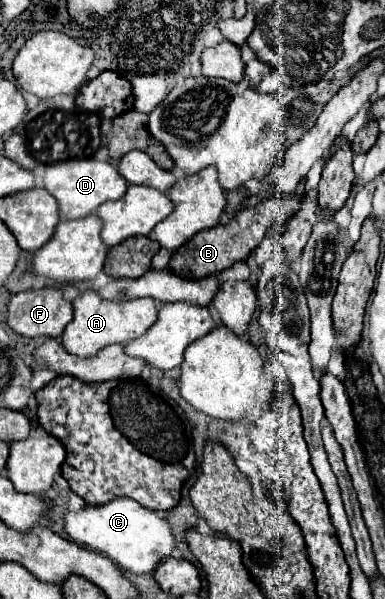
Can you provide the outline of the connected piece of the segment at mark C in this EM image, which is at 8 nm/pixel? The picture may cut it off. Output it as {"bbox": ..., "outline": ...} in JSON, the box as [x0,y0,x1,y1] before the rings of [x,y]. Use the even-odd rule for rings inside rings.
{"bbox":[64,498,174,574],"outline":[[[116,498],[102,506],[86,506],[78,512],[66,512],[64,532],[76,544],[110,558],[118,568],[132,574],[152,572],[158,562],[164,556],[170,556],[174,550],[174,536],[170,524],[132,498]]]}

